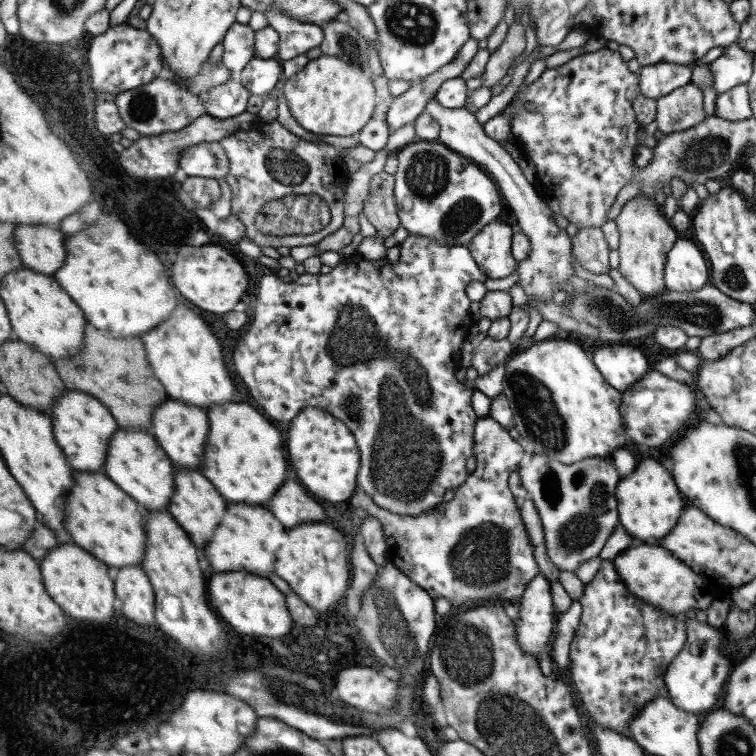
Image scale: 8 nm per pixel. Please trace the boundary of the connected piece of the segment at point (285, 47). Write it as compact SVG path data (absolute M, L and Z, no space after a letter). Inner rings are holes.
M271 7L265 13L269 25L280 34L277 58L281 62L305 55L311 48L320 47L324 43L325 32L322 25L299 21L281 7Z

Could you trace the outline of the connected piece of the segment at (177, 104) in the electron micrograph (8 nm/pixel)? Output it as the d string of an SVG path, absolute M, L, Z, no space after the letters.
M156 78L149 84L116 95L115 103L127 128L133 128L145 137L183 130L201 115L207 114L204 96L197 96L172 79Z

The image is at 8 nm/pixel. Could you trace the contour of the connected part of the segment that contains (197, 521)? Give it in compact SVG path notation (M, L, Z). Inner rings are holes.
M176 466L176 496L173 496L170 512L180 522L181 526L193 536L193 542L197 544L199 550L205 550L207 542L213 538L215 530L225 518L227 512L227 500L217 492L217 488L207 480L199 470L189 470L189 468L179 468Z

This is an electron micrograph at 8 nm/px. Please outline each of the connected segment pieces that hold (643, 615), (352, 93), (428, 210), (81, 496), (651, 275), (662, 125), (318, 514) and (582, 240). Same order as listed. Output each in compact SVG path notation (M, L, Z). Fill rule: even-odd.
M603 560L599 566L595 578L590 583L585 583L585 594L579 600L582 604L582 618L570 650L572 680L594 722L631 739L629 720L655 696L667 697L660 671L683 647L685 622L683 618L675 620L677 617L653 606L643 606L645 602L627 590L624 581L621 582L617 572L613 570L611 562Z
M321 54L294 77L284 79L292 115L303 128L327 136L358 136L368 126L379 101L371 74L360 63Z
M416 139L402 147L396 158L399 162L395 174L397 204L402 226L409 234L429 236L439 244L445 242L449 246L468 245L488 224L496 222L503 212L504 196L491 174L487 174L483 167L467 162L461 153L443 146L443 143Z
M79 474L69 492L67 524L73 542L93 553L112 570L129 566L142 566L148 552L148 528L145 527L146 511L116 481L105 474Z
M645 196L629 199L614 218L618 230L618 267L619 274L638 290L641 298L655 298L666 290L663 284L665 254L677 240L677 234L670 225L661 207Z
M689 82L669 91L655 101L656 129L664 135L684 131L705 118L702 91Z
M293 480L285 482L285 488L281 488L281 492L277 492L277 494L279 496L275 496L275 500L273 500L273 504L269 504L269 508L273 508L273 514L287 528L327 520L323 506L317 504L317 500L311 498L305 492L305 488L299 486L297 482L293 482Z
M600 227L580 228L572 239L580 266L591 273L607 273L607 239Z

